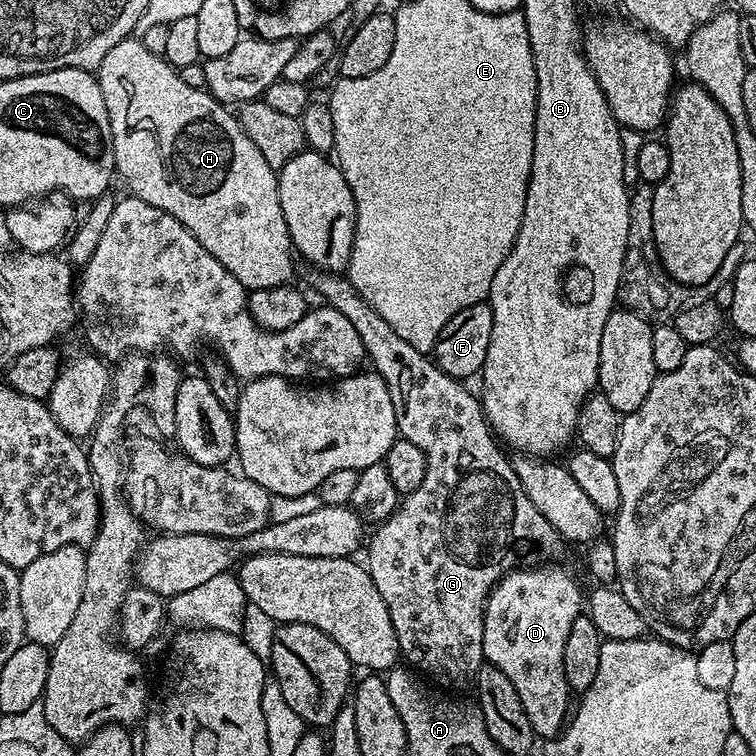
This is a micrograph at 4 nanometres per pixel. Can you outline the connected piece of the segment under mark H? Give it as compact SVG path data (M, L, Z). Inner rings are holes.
M140 38L118 42L114 50L107 52L100 59L98 79L110 118L116 171L119 179L128 183L127 191L178 218L244 288L285 287L296 264L292 261L290 230L282 214L280 177L277 169L262 158L258 146L250 142L239 119L207 90L182 82L179 71L163 56L150 54Z

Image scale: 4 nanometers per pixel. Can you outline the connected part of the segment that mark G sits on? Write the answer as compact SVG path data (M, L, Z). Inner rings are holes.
M309 271L308 280L327 307L338 310L354 326L364 343L364 355L371 367L386 382L394 402L396 430L403 439L414 442L426 454L426 478L418 490L407 493L397 509L379 525L367 541L366 567L398 634L400 655L417 673L444 690L471 689L484 659L484 611L488 595L498 581L525 562L552 562L560 552L562 537L538 514L538 506L526 498L522 482L514 470L509 453L504 453L484 415L483 403L467 387L437 366L435 359L414 350L406 338L394 334L390 322L354 290L347 275Z

